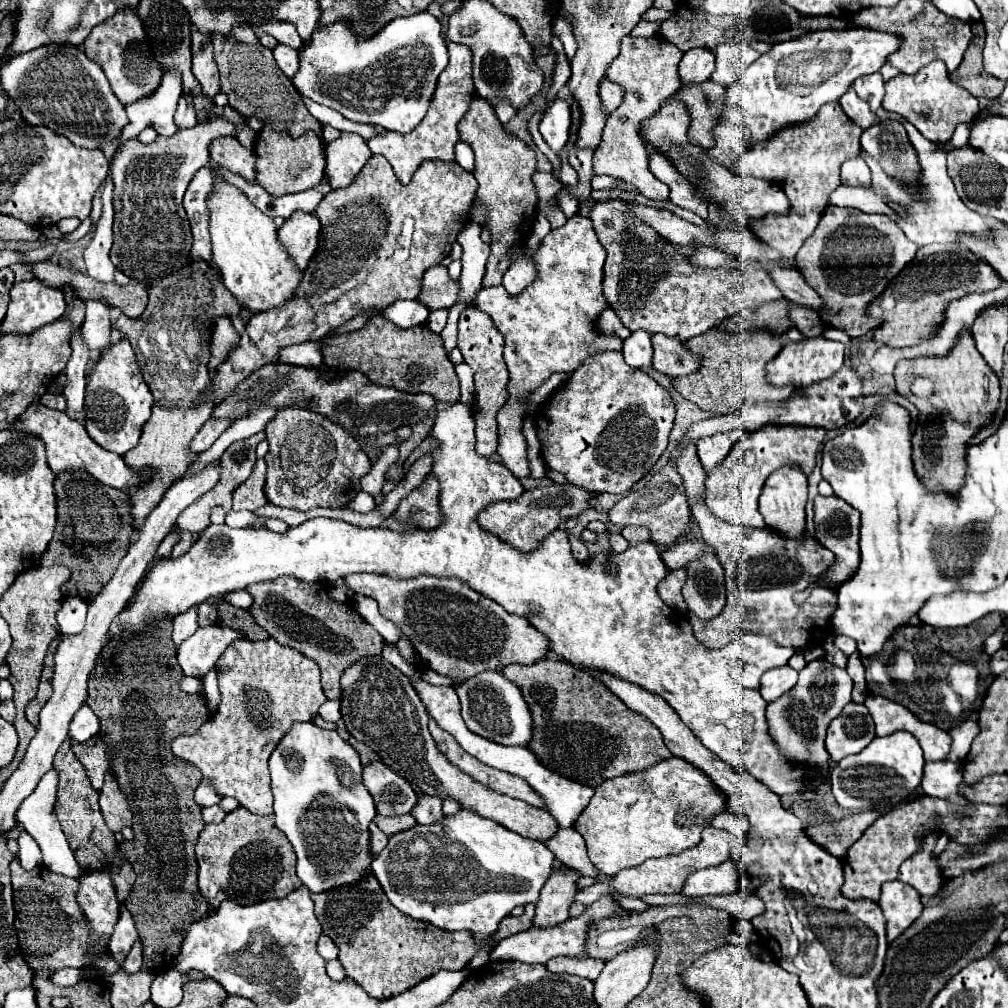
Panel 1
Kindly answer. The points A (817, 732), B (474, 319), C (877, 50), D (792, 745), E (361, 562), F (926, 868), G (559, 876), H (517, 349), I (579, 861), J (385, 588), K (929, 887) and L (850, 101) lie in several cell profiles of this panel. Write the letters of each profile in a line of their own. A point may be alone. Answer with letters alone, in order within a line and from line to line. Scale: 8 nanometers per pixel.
A D
B
C
E
F K
G
H
I
J
L

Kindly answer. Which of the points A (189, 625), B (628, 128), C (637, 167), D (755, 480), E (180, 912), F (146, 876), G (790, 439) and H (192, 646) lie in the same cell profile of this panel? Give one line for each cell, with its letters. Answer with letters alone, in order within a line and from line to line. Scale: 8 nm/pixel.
A
B C
D G
E F
H

